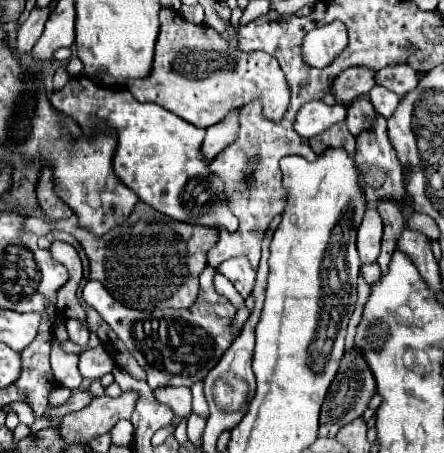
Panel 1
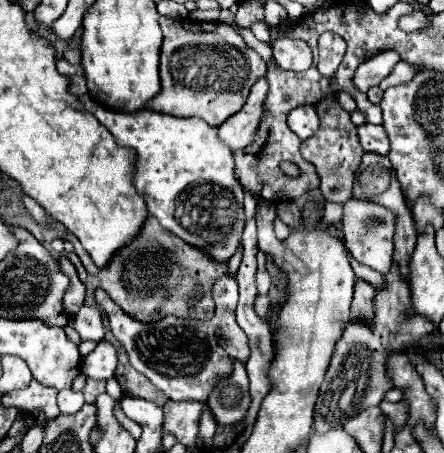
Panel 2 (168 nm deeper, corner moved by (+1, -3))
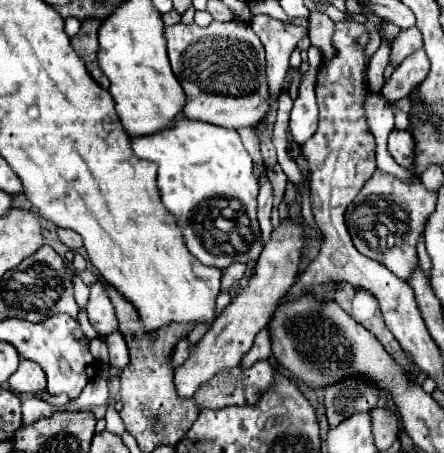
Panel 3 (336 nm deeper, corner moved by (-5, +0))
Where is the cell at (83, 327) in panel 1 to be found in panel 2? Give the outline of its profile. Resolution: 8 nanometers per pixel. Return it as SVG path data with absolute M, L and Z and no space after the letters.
M83 305L75 315L71 315L69 325L79 333L81 341L101 341L105 335L101 311L97 307Z

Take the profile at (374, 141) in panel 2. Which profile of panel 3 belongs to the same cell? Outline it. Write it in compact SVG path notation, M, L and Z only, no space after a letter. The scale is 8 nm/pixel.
M393 130L389 134L389 152L399 166L413 172L411 164L415 164L415 140L411 140L411 132Z

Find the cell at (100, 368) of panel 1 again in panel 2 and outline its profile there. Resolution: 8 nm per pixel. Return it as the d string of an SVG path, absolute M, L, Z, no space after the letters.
M101 341L81 361L81 373L87 379L109 379L115 375L115 367L117 367L117 351L107 341Z

